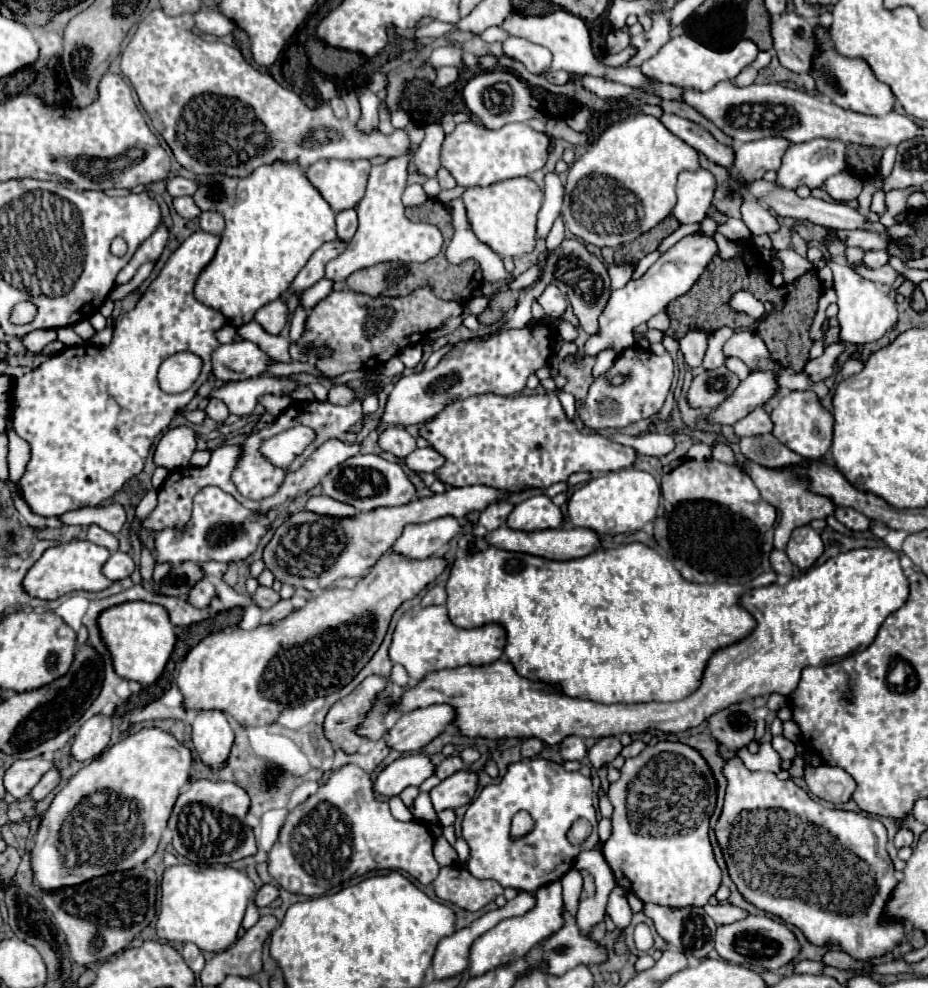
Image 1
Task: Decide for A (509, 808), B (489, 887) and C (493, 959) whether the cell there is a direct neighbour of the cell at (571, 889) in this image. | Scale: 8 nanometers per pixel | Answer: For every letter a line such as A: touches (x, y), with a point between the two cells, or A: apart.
A: touches (564, 875)
B: apart
C: touches (562, 898)

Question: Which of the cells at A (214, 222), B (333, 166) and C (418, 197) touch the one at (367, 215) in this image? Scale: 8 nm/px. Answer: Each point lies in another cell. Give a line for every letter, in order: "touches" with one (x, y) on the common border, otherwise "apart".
A: apart
B: touches (366, 185)
C: touches (402, 195)

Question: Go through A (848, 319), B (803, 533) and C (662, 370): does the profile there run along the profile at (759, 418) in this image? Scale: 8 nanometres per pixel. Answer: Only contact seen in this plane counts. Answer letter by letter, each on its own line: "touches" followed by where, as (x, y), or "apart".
A: apart
B: apart
C: apart

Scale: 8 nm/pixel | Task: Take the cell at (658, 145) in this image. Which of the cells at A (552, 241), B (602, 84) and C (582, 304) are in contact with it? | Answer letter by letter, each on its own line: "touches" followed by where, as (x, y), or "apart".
A: touches (563, 220)
B: apart
C: touches (580, 239)

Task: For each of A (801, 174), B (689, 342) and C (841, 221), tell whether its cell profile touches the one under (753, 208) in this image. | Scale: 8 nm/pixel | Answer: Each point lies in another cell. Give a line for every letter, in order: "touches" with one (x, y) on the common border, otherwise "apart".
A: apart
B: apart
C: touches (764, 204)

